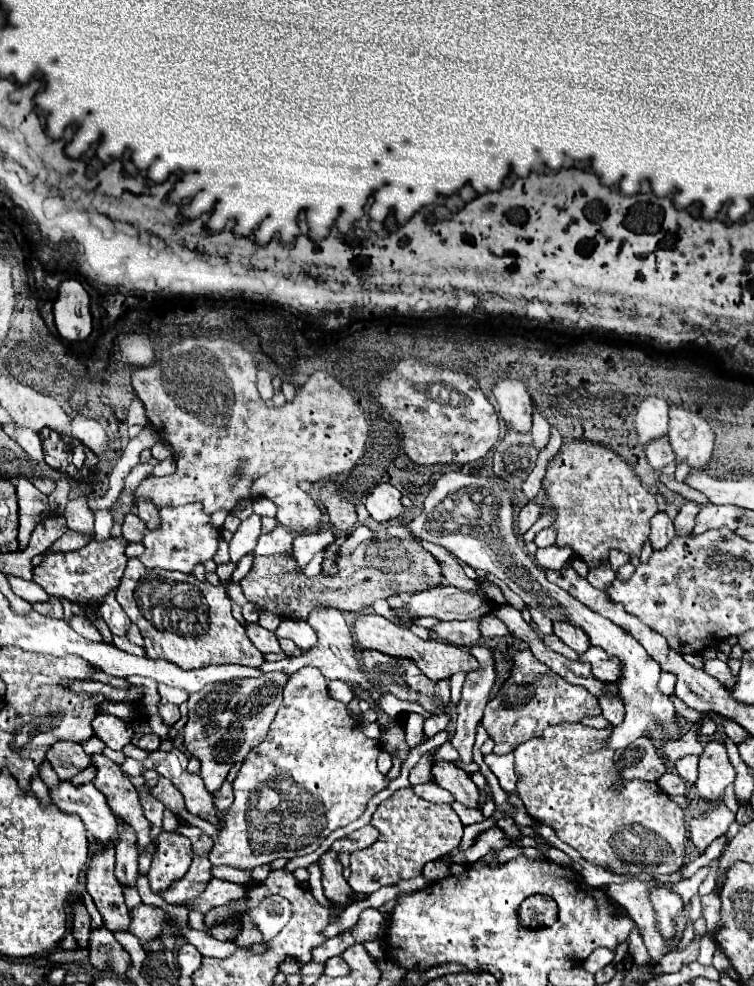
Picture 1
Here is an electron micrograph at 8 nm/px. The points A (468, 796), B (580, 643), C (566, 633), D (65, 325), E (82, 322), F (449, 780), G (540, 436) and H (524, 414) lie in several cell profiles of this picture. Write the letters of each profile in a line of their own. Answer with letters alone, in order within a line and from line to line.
A F
B C
D E
G
H

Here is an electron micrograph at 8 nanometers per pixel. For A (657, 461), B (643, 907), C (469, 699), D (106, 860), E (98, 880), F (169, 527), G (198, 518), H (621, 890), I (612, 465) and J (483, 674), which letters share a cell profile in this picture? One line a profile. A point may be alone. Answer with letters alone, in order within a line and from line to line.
A
B H
C J
D E
F G
I

